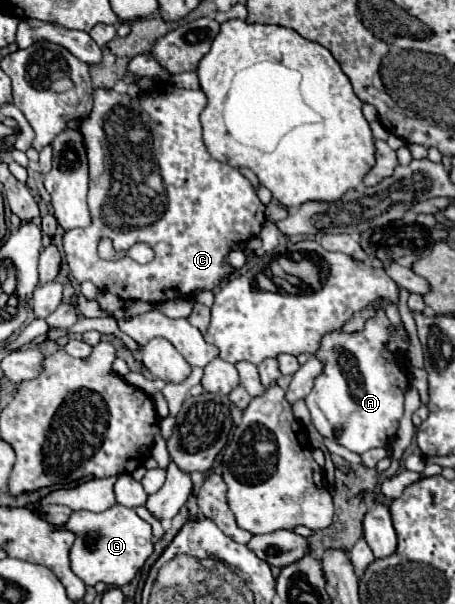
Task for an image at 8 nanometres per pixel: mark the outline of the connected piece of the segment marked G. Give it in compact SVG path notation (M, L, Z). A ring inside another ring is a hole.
M115 504L99 514L77 510L59 530L69 530L75 534L75 542L69 552L71 568L89 586L95 586L97 582L105 582L117 588L129 584L153 552L151 526L141 520L135 510L121 504Z

